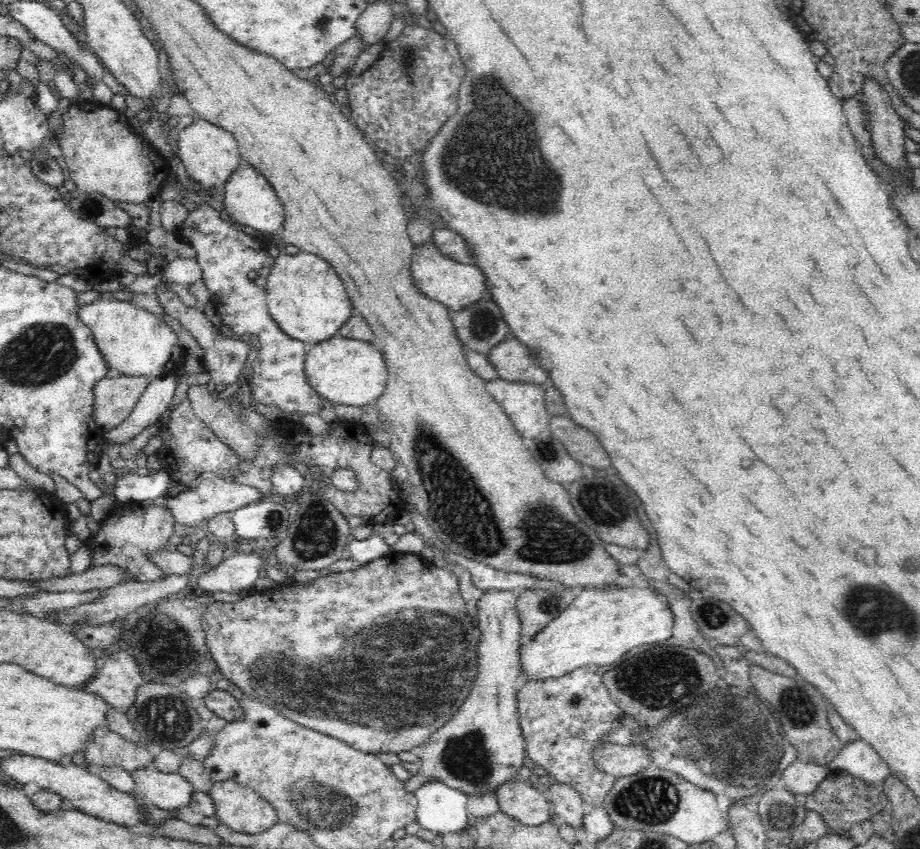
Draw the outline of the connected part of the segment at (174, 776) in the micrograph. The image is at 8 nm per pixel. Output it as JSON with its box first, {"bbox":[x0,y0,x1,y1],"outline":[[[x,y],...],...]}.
{"bbox":[130,766,195,811],"outline":[[[138,766],[130,774],[135,782],[134,792],[148,798],[159,809],[175,811],[190,804],[195,788],[179,772]]]}

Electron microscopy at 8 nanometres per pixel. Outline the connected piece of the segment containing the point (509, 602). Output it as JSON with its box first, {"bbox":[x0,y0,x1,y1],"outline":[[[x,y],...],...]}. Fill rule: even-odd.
{"bbox":[405,590,526,796],"outline":[[[488,590],[477,602],[477,628],[480,629],[480,642],[477,648],[477,675],[472,690],[458,712],[424,743],[424,754],[413,769],[412,776],[405,780],[408,792],[414,793],[430,781],[442,782],[446,787],[454,788],[466,796],[487,795],[495,792],[505,782],[519,779],[519,770],[524,764],[526,741],[519,725],[517,692],[521,683],[518,676],[522,672],[520,658],[521,620],[517,610],[517,592]]]}

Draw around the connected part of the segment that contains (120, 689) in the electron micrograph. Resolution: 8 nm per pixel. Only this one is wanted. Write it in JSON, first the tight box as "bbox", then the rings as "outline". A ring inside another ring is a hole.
{"bbox":[84,651,144,708],"outline":[[[116,651],[105,658],[97,674],[84,684],[86,692],[102,697],[109,707],[130,708],[137,688],[144,683],[140,665],[126,651]]]}

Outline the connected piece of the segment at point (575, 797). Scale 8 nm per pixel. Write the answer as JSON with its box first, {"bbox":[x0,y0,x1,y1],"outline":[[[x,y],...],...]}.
{"bbox":[549,783,584,832],"outline":[[[554,783],[549,785],[549,795],[552,804],[552,810],[555,815],[565,824],[572,826],[578,832],[584,828],[583,798],[570,785],[564,783]]]}

